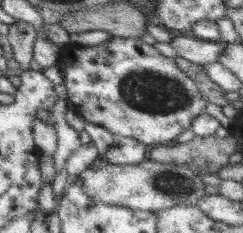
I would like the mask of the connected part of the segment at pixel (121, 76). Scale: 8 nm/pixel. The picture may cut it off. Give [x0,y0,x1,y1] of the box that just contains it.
[57,35,208,147]

